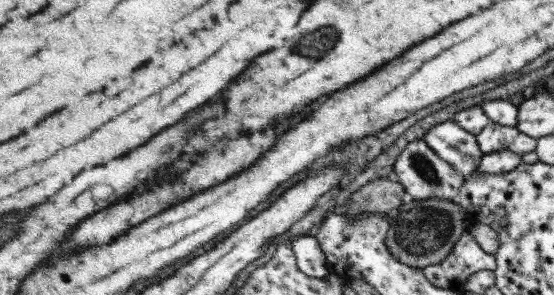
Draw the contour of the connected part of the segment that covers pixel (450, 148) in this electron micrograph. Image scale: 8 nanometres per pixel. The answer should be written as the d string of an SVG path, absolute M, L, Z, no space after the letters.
M453 121L438 124L423 140L464 178L479 170L485 156L477 136L464 131Z

